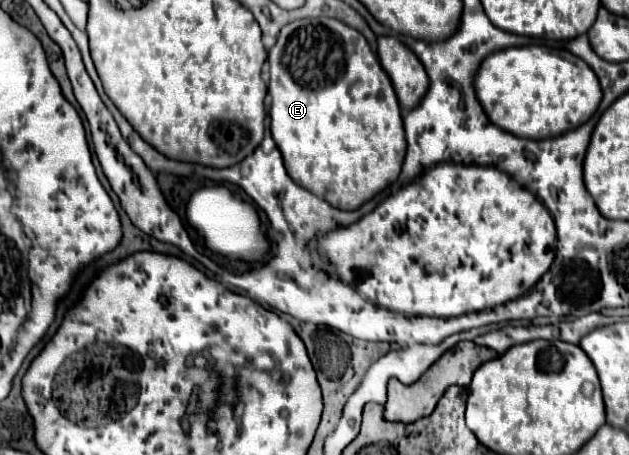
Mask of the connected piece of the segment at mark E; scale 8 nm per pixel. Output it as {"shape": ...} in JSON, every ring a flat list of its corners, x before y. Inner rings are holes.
{"shape":[[304,18,304,20,296,20,292,24,286,24,280,30,278,42,268,52,268,62,270,62,270,86,268,86,268,92,270,92,272,98,270,131,278,150,282,152,282,158,284,158,284,164,286,164,286,170,288,170,290,178,298,186,302,186,308,192,312,192,312,194,320,196,322,200,330,202,330,206,334,206,334,208,358,210,364,202,372,200,386,186,390,186,392,182,398,180,398,174,402,170,402,162,404,162,404,156,406,156,406,142,402,140,404,138,404,128,402,128,400,104,398,104,398,98,396,98,396,92,392,88,392,82,390,82,388,74,382,70,378,58,374,56,374,52,370,50,366,38,358,30,346,26,344,22,338,22,334,18]]}

